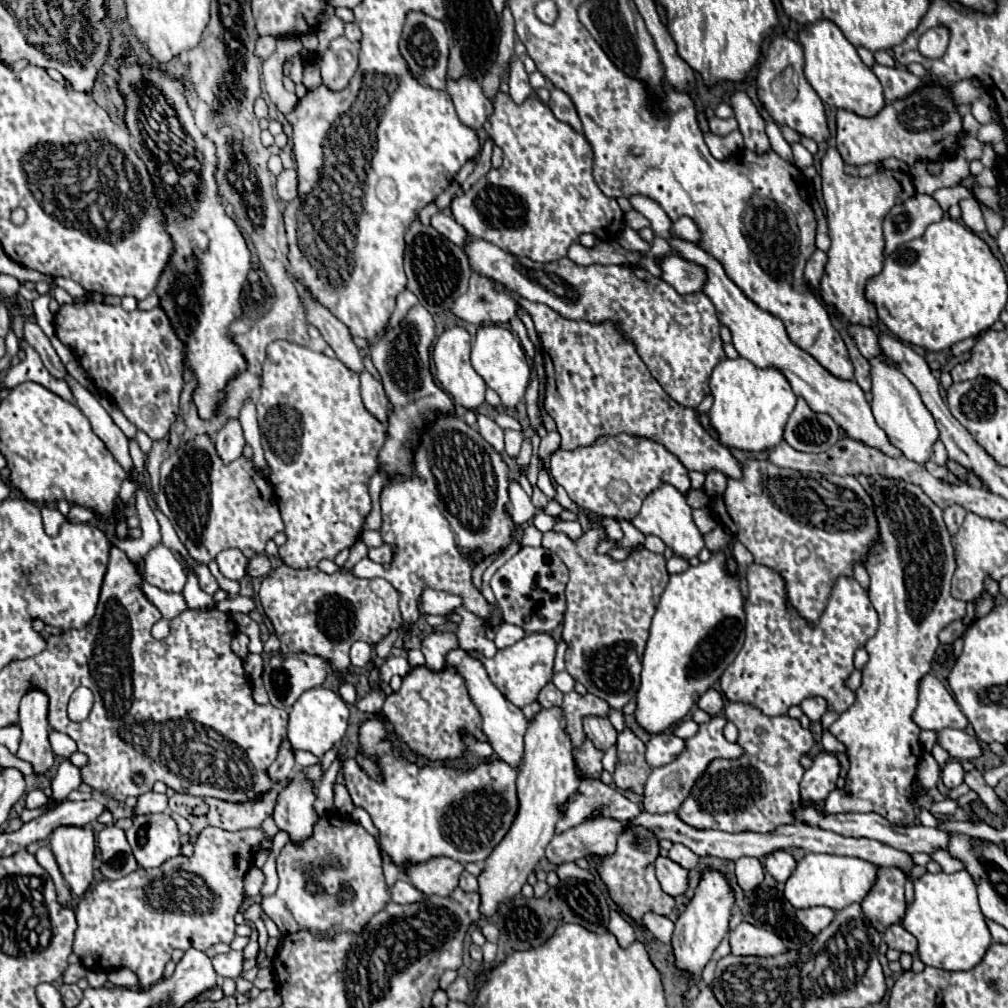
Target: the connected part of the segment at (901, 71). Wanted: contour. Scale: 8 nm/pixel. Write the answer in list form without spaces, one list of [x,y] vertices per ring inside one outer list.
[[[873,64],[873,74],[879,78],[883,92],[885,92],[885,100],[893,102],[897,98],[905,98],[907,94],[911,94],[917,86],[923,84],[921,78],[909,74],[905,68],[895,66],[895,68],[887,68],[881,64]]]

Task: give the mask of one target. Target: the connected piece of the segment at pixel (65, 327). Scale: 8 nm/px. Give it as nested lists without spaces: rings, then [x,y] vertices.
[[[73,302],[59,308],[55,314],[55,334],[67,344],[87,376],[95,386],[107,392],[115,406],[151,440],[163,440],[169,434],[171,424],[179,414],[179,396],[183,390],[183,370],[185,370],[185,346],[183,340],[175,334],[171,320],[167,318],[161,306],[153,310],[135,310],[125,312],[121,306],[107,306],[103,302]]]

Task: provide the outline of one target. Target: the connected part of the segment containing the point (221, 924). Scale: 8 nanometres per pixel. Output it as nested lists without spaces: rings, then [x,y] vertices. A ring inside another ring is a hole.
[[[267,818],[267,820],[257,828],[248,828],[236,832],[227,832],[227,830],[209,826],[209,830],[203,830],[203,832],[199,834],[199,838],[197,838],[197,842],[195,842],[195,854],[193,854],[191,858],[179,854],[179,856],[167,860],[167,862],[165,862],[163,866],[159,866],[159,868],[151,868],[151,870],[137,868],[135,872],[127,874],[127,876],[121,878],[121,880],[109,880],[109,878],[103,878],[103,880],[97,882],[91,890],[87,890],[87,892],[81,896],[79,904],[77,904],[77,910],[75,910],[75,912],[77,912],[77,926],[79,926],[79,928],[77,928],[77,932],[75,932],[73,952],[79,956],[81,964],[83,964],[87,970],[97,970],[97,972],[103,970],[103,972],[111,972],[111,970],[115,970],[115,968],[127,968],[127,970],[135,972],[137,978],[139,978],[139,988],[145,990],[145,988],[153,986],[155,982],[159,982],[159,980],[163,978],[165,964],[171,960],[173,950],[182,948],[185,952],[193,946],[193,948],[197,950],[205,951],[209,946],[213,946],[213,944],[217,944],[217,942],[225,942],[225,944],[229,944],[229,942],[235,938],[235,920],[233,920],[233,918],[235,918],[235,914],[237,914],[237,910],[239,910],[239,906],[241,906],[241,900],[243,900],[243,876],[245,876],[247,868],[249,868],[249,865],[253,861],[253,857],[256,853],[255,851],[259,848],[268,849],[271,847],[277,830],[279,830],[279,828],[275,826],[275,820],[273,820],[273,818]]]

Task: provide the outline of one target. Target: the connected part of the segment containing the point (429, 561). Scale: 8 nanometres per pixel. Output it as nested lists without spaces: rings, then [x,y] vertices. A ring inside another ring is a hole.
[[[439,416],[437,422],[435,422],[431,428],[427,428],[421,446],[419,446],[419,450],[415,452],[415,478],[413,478],[413,480],[393,478],[393,480],[389,482],[389,486],[383,490],[383,494],[381,494],[381,510],[383,510],[381,538],[383,538],[385,544],[391,544],[393,548],[397,548],[397,550],[395,550],[395,556],[393,556],[393,562],[391,562],[391,568],[385,572],[385,580],[391,582],[391,584],[395,586],[395,590],[399,592],[399,596],[401,596],[401,598],[399,598],[399,604],[401,604],[401,614],[403,614],[403,620],[405,620],[405,622],[417,622],[417,620],[419,620],[417,604],[421,602],[421,594],[423,594],[425,588],[433,588],[433,590],[443,590],[443,592],[447,592],[447,594],[455,594],[455,596],[461,598],[465,610],[469,610],[471,614],[475,614],[475,616],[479,616],[479,618],[483,618],[483,620],[487,620],[487,622],[491,620],[491,616],[493,616],[493,612],[495,612],[497,606],[495,606],[495,604],[489,604],[489,602],[485,600],[485,596],[481,594],[481,590],[475,588],[475,584],[473,584],[473,568],[475,568],[481,560],[485,560],[487,556],[505,552],[507,546],[517,538],[517,534],[519,534],[519,530],[521,530],[521,528],[513,522],[513,518],[511,518],[511,514],[509,514],[509,504],[511,504],[511,502],[509,502],[507,486],[509,486],[507,464],[505,464],[505,462],[501,460],[501,456],[483,440],[483,436],[481,436],[477,430],[469,428],[463,420],[459,420],[459,418],[455,418],[455,416]]]

